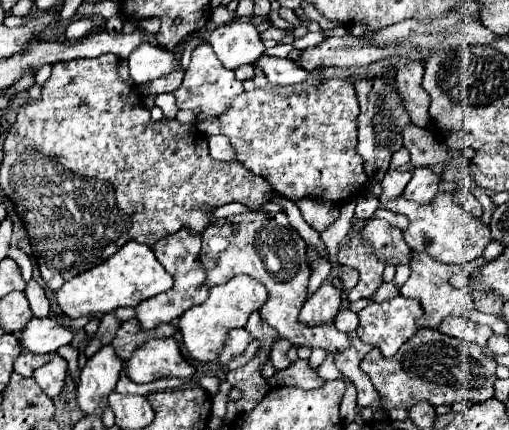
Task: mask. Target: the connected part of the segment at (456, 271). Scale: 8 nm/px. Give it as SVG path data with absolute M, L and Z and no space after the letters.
M412 253L410 257L410 279L400 287L400 293L404 297L414 297L420 301L424 315L420 317L418 325L420 327L438 327L438 323L442 323L444 317L448 315L466 315L474 309L474 301L472 301L472 293L468 289L460 289L452 285L452 277L464 273L462 265L442 265L434 259L430 259L430 255L418 255Z

